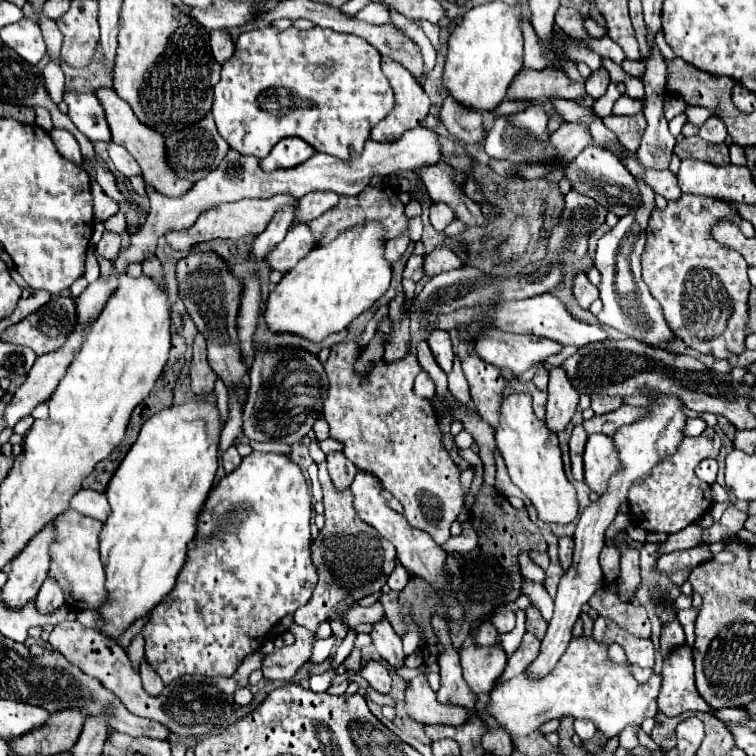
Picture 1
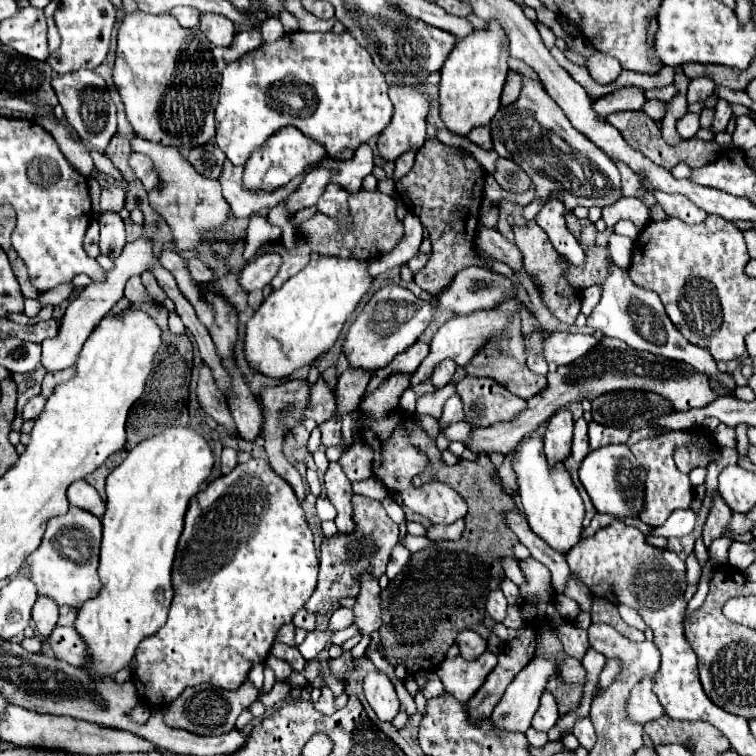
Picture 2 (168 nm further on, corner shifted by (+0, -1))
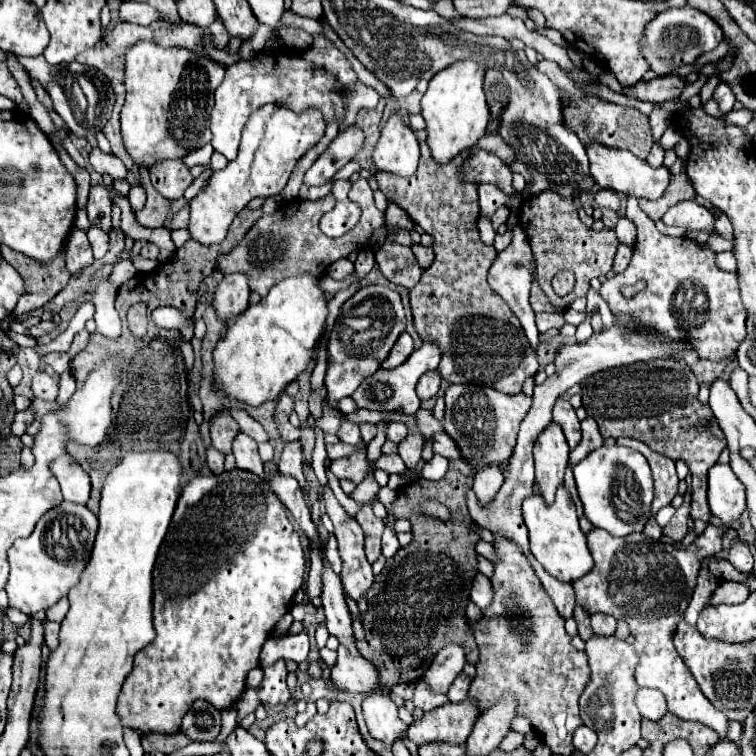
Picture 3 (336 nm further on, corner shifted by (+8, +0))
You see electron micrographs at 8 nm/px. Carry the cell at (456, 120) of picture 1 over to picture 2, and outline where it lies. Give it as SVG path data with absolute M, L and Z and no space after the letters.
M478 126L478 128L472 128L466 136L472 144L484 148L484 150L490 150L492 148L492 138L490 138L490 128L488 126Z

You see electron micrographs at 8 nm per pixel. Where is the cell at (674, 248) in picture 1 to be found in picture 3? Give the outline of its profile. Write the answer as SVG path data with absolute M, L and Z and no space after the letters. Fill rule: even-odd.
M628 197L626 217L636 225L638 239L634 245L634 257L624 273L614 275L600 285L600 297L608 303L612 315L616 315L620 321L626 323L642 323L646 327L654 327L656 331L676 337L676 339L688 339L702 359L724 359L736 353L738 345L746 337L746 311L740 303L740 289L736 273L720 271L714 263L714 251L708 249L708 245L700 245L686 237L668 237L662 235L654 221L638 207L636 197ZM636 281L646 281L646 287L638 291L632 299L624 299L620 293L622 285L634 285Z

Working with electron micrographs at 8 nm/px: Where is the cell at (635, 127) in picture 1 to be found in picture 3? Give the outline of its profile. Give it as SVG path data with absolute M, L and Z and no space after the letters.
M542 59L536 65L542 73L546 73L558 89L564 91L562 97L562 117L564 117L564 125L574 131L580 141L584 141L584 145L590 143L598 143L604 147L612 147L612 149L626 149L630 153L634 153L640 159L646 159L650 149L652 149L652 133L650 133L650 123L648 117L644 113L640 113L634 107L622 107L610 101L604 101L596 95L586 95L580 89L574 87L574 83L566 77L564 71L560 71L560 67L556 67L556 63Z

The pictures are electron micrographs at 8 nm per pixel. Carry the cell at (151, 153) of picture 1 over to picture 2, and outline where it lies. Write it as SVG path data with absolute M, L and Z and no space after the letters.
M136 134L132 136L130 146L134 152L146 154L160 174L160 186L149 192L148 198L151 207L168 222L178 250L192 250L204 242L204 236L208 232L224 228L230 216L230 204L224 200L220 192L218 180L200 176L192 168L192 164L188 164L188 160L178 152L178 148L162 146L158 142L148 142Z

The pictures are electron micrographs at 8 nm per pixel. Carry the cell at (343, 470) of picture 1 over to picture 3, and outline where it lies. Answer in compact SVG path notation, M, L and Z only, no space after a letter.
M326 487L322 493L322 501L326 507L328 517L334 523L334 535L338 539L338 551L344 563L342 569L342 585L344 593L350 595L354 601L364 597L372 585L372 567L364 555L364 533L362 527L352 519L338 499L334 497L332 489Z

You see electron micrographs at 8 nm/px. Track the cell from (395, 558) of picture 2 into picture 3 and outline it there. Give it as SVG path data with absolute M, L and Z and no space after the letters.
M386 527L384 535L382 535L382 553L384 553L384 557L390 559L398 549L400 549L400 543L398 543L396 531L392 527Z

